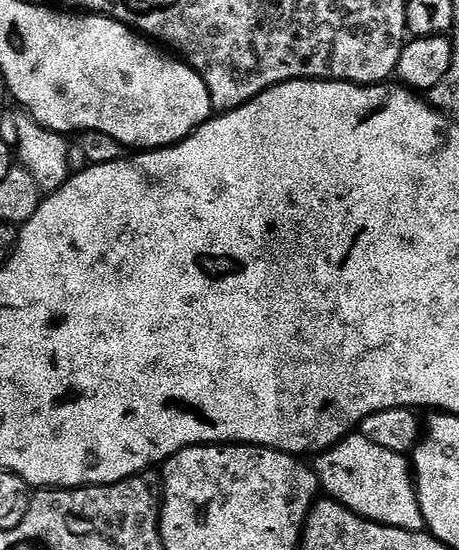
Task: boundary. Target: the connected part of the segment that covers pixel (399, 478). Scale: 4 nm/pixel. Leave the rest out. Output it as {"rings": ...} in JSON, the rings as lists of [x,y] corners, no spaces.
{"rings":[[[351,435],[338,445],[317,454],[313,458],[312,468],[318,476],[321,492],[356,515],[413,533],[426,529],[426,520],[420,511],[418,492],[414,486],[412,465],[403,454],[384,451],[384,447],[360,435]]]}

